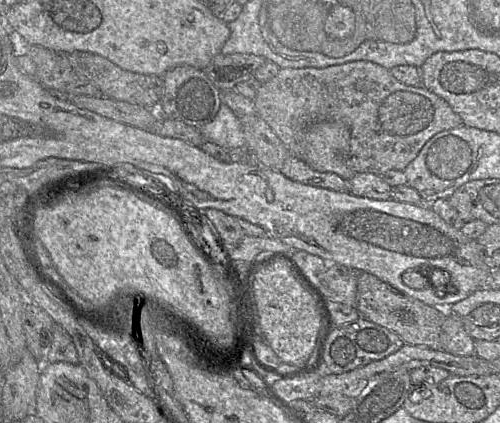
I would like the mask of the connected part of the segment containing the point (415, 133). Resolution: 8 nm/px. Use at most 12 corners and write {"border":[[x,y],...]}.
{"border":[[371,61],[280,68],[253,99],[301,160],[317,121],[351,129],[348,166],[404,170],[463,125]]}

